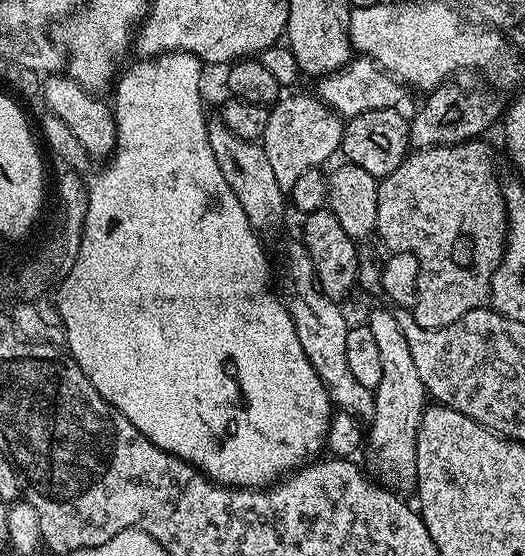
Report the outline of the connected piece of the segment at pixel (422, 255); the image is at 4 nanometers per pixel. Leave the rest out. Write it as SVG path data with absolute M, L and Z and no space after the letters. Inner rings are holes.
M477 137L469 139L467 143L451 143L445 147L422 147L413 150L390 173L386 178L378 182L378 225L376 226L376 235L389 248L389 252L410 253L418 261L420 272L418 273L418 297L416 303L410 308L412 316L426 329L438 329L458 321L466 313L474 309L485 306L489 302L492 294L492 278L498 269L498 265L504 259L504 238L508 232L508 218L506 217L506 205L504 204L504 194L500 188L502 182L501 176L496 176L496 159L492 156L490 148L484 144L483 138Z

